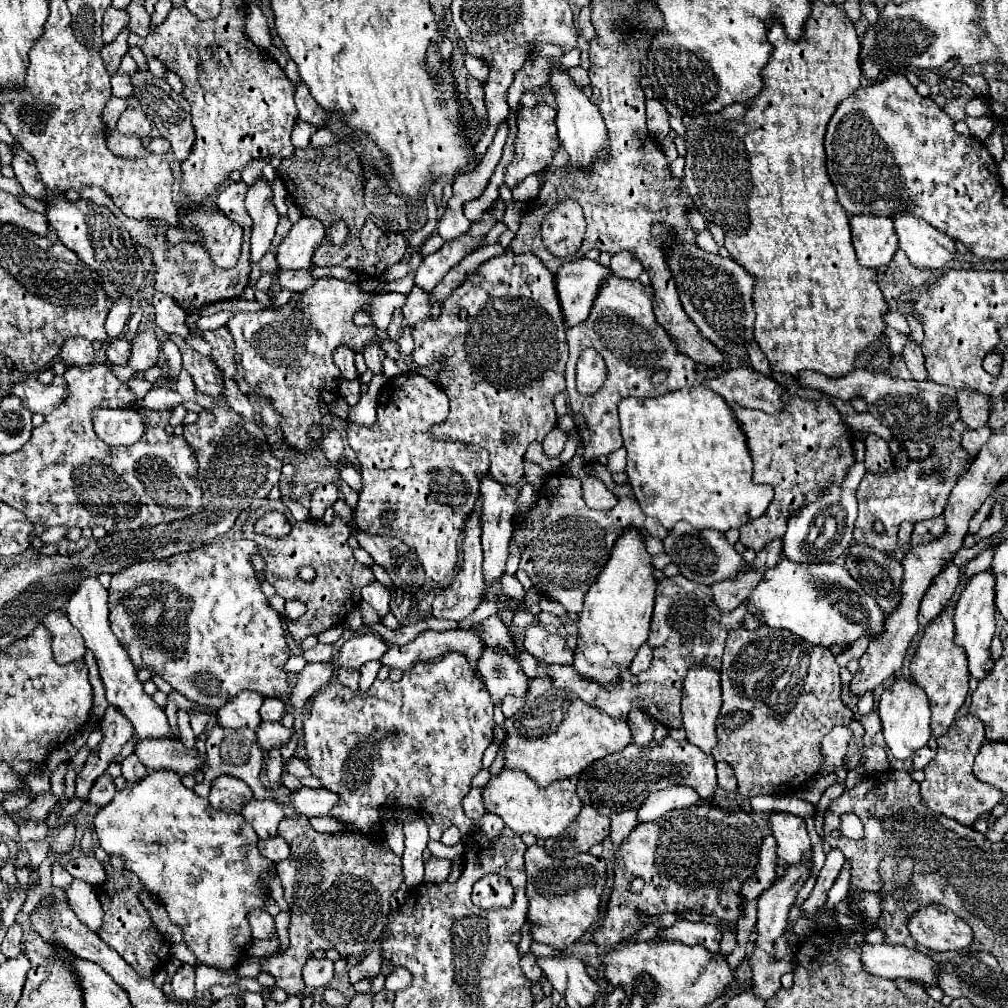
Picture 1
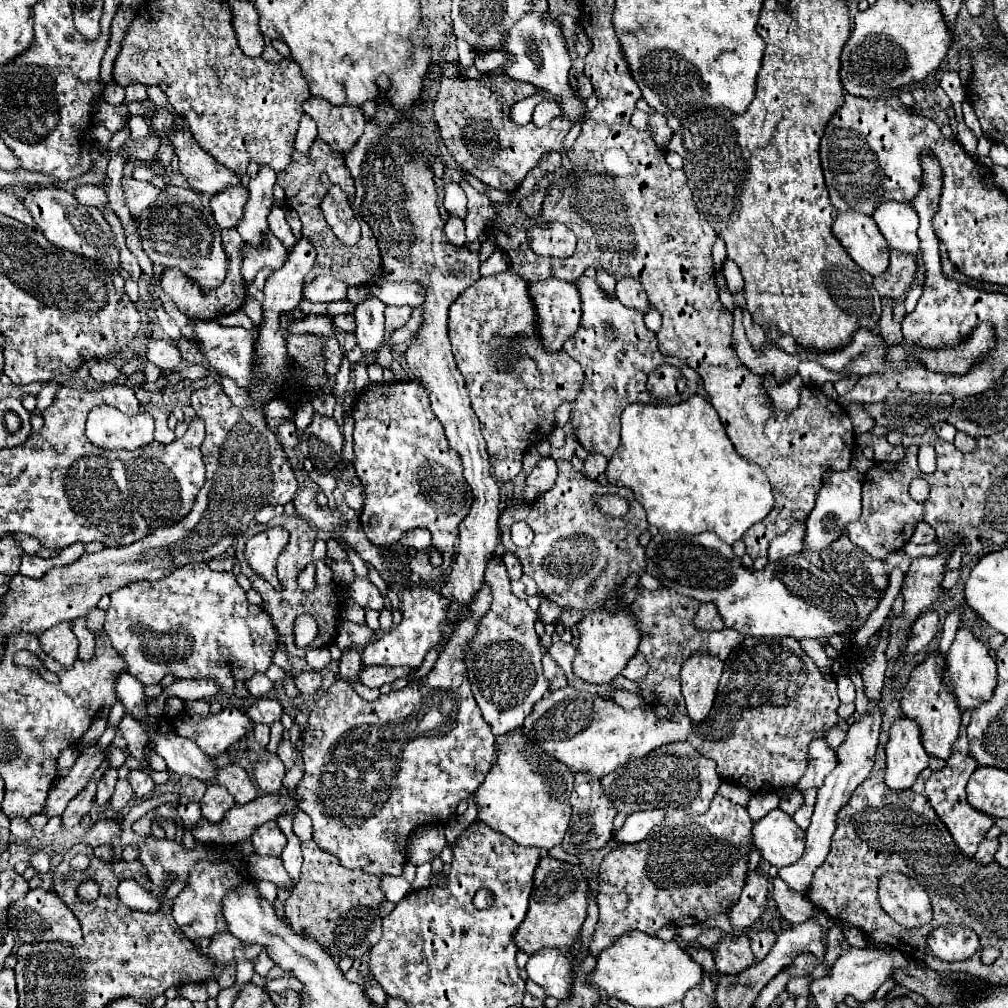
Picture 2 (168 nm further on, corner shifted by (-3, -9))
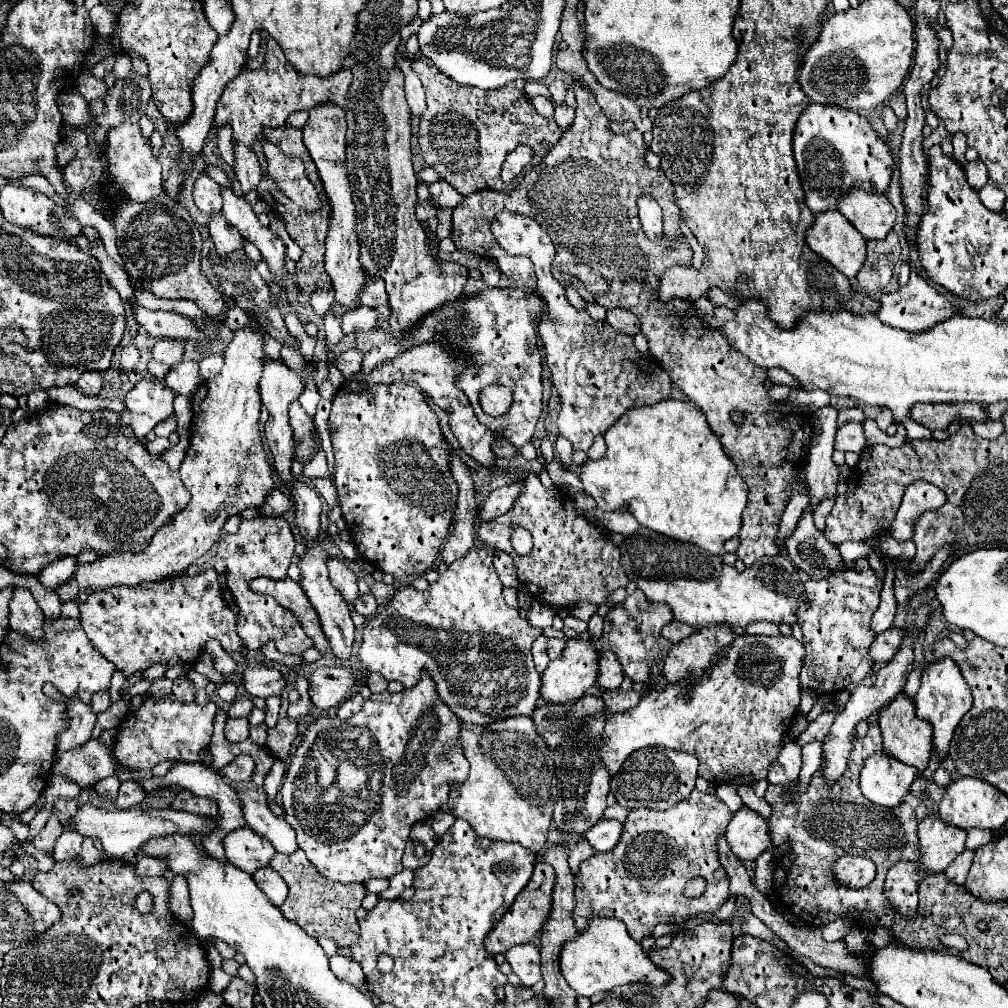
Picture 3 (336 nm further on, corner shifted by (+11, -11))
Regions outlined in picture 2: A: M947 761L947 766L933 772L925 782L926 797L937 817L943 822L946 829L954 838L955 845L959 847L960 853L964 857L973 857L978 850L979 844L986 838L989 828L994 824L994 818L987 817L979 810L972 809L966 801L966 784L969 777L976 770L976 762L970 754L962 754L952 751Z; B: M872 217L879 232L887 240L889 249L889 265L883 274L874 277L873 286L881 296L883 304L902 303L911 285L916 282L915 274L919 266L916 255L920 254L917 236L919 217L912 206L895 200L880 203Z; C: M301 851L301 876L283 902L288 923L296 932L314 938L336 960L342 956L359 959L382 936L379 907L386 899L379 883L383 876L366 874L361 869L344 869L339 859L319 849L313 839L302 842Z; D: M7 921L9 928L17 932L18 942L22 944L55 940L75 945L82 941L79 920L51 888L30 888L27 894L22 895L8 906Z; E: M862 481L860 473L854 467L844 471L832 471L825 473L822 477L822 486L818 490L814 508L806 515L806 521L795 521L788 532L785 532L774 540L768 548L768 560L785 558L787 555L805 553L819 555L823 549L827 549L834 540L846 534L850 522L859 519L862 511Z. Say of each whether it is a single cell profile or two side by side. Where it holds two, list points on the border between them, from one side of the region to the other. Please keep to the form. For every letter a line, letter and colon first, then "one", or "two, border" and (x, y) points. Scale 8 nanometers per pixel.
A: one
B: two, border (888, 247), (892, 246), (900, 251), (916, 254)
C: one
D: one
E: two, border (806, 521), (803, 538), (804, 550)

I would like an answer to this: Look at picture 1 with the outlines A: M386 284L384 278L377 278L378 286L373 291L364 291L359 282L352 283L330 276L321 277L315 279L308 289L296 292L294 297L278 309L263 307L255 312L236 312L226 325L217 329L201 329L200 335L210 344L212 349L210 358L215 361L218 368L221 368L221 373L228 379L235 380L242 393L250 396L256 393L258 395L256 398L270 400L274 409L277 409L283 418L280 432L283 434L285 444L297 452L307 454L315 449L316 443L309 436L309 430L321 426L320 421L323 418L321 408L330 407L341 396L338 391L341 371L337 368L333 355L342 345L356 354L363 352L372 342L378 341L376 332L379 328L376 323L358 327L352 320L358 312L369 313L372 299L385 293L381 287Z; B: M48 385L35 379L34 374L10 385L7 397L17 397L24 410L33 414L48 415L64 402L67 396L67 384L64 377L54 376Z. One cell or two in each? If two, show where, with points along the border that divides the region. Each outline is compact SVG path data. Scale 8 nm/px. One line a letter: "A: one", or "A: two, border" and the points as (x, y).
A: two, border (226, 324), (233, 338), (235, 349), (234, 357), (237, 368), (235, 379)
B: one

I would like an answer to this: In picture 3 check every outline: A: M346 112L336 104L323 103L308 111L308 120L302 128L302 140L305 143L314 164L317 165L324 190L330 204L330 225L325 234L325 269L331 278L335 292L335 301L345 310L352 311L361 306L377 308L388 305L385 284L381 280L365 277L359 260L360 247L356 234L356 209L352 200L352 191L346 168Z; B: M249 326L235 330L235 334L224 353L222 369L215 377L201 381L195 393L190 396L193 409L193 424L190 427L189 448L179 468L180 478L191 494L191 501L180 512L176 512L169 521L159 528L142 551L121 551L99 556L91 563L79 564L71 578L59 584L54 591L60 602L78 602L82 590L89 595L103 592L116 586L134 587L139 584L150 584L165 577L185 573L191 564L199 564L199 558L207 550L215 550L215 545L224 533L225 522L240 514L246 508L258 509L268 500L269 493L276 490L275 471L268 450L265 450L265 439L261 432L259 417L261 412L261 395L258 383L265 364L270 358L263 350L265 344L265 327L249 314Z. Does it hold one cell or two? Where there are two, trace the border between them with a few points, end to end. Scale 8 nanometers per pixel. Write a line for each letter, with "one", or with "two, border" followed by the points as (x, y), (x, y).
A: two, border (366, 277), (359, 295), (362, 305)
B: one

